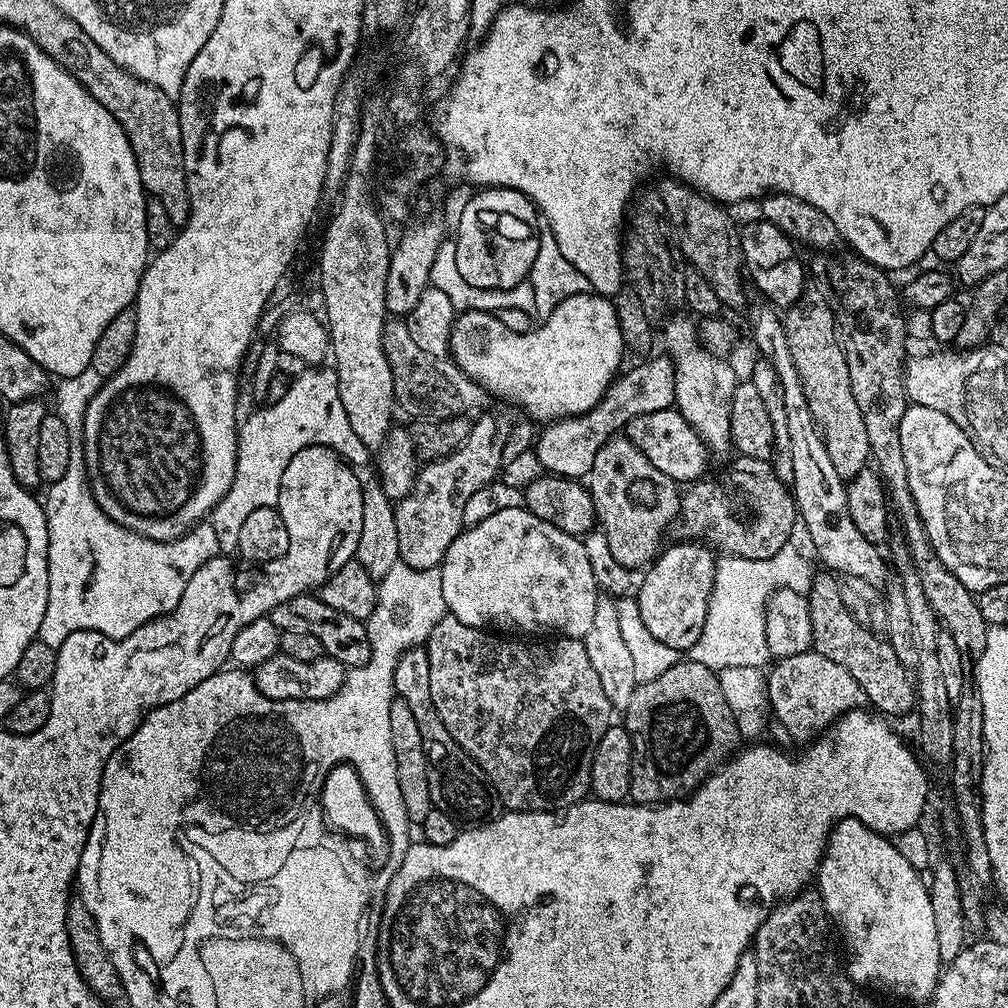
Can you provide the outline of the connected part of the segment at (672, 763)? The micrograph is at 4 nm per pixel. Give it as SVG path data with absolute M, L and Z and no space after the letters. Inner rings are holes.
M680 658L653 681L637 683L626 717L628 737L632 739L632 773L628 795L638 804L655 806L679 797L680 780L692 780L696 775L699 777L707 773L721 759L720 751L727 746L732 734L734 735L733 714L723 697L717 673L691 658Z

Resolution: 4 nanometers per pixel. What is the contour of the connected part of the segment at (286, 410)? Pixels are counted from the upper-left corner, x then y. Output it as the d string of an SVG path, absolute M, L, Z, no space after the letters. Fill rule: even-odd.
M308 370L305 376L300 376L289 383L286 394L278 402L260 406L257 412L252 412L248 417L243 417L238 428L238 439L236 441L236 473L232 476L232 484L228 486L227 494L216 503L216 507L210 513L210 522L214 526L214 534L218 534L218 546L220 552L235 553L238 549L238 530L242 530L242 522L246 517L254 514L256 508L276 508L282 500L282 485L284 473L281 465L276 465L276 452L281 458L292 456L295 452L307 450L312 444L322 444L340 453L345 460L360 458L360 452L364 445L350 428L350 421L346 418L346 410L342 410L342 400L338 394L335 371L320 372L324 370ZM272 440L276 452L272 448L264 448Z

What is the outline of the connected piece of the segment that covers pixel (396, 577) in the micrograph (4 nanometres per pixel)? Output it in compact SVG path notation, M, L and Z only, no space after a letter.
M399 559L388 574L379 579L377 585L376 606L370 618L365 621L367 633L373 647L376 636L384 632L392 644L396 644L396 653L401 655L414 645L423 645L434 626L447 615L445 598L442 593L442 576L439 568L414 568Z

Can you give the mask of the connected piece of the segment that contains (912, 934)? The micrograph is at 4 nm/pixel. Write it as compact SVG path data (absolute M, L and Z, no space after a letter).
M849 818L840 821L832 829L818 873L819 903L827 919L831 923L833 920L840 927L844 944L848 947L846 975L853 984L865 989L877 988L880 992L889 992L890 995L901 996L904 1000L931 1001L941 977L942 957L938 950L929 885L924 880L920 881L921 873L906 862L889 837L881 836L864 824L867 823Z

